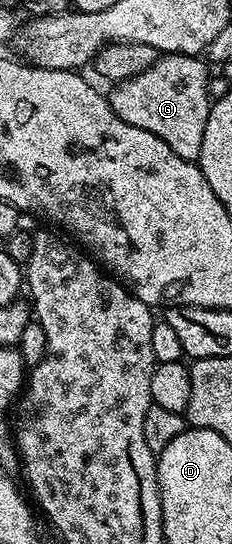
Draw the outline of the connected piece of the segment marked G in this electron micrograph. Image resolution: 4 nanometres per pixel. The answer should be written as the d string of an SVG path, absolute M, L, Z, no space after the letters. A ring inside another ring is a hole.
M165 54L163 57L157 58L156 63L150 65L150 69L129 79L121 79L113 86L116 88L113 89L112 95L110 94L112 108L122 121L126 121L138 129L146 129L146 133L154 133L154 137L166 141L166 145L170 145L170 149L174 149L174 153L178 153L178 157L193 161L199 160L202 153L202 133L206 133L210 106L208 70L210 70L209 64L203 58L195 55Z

